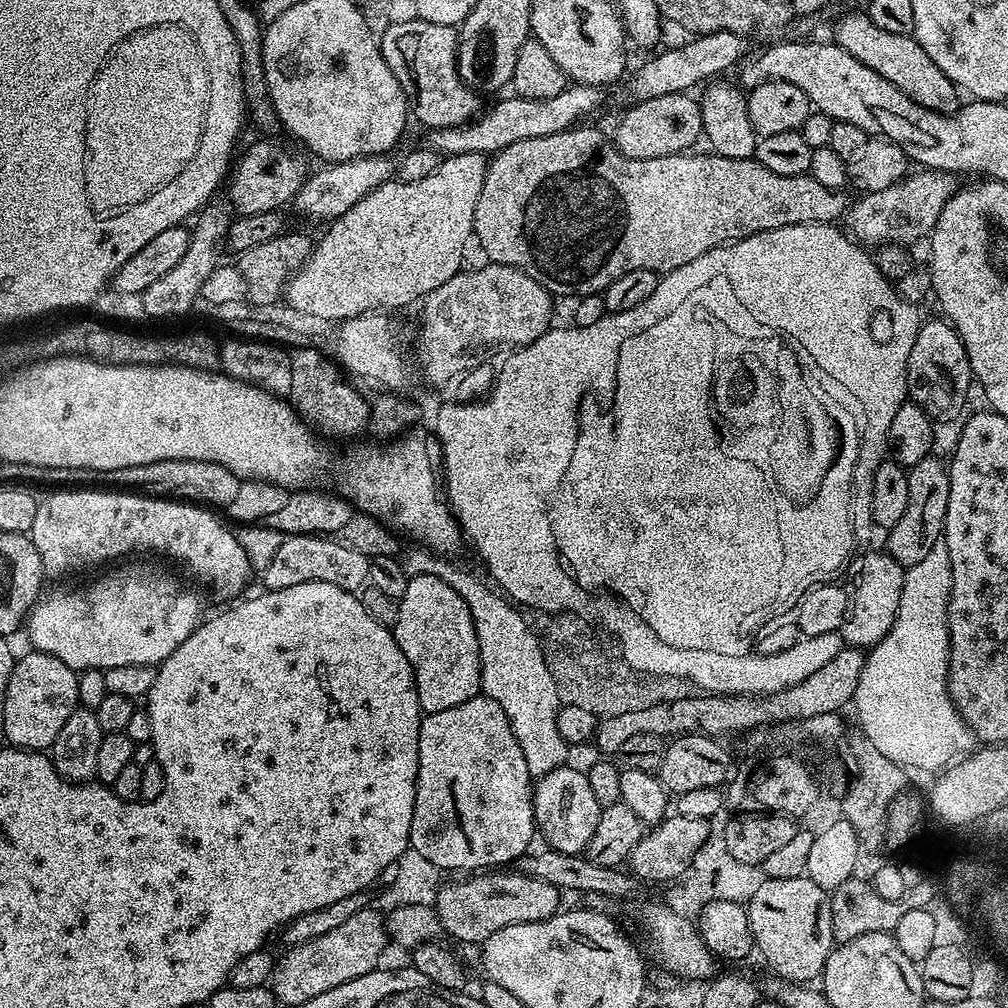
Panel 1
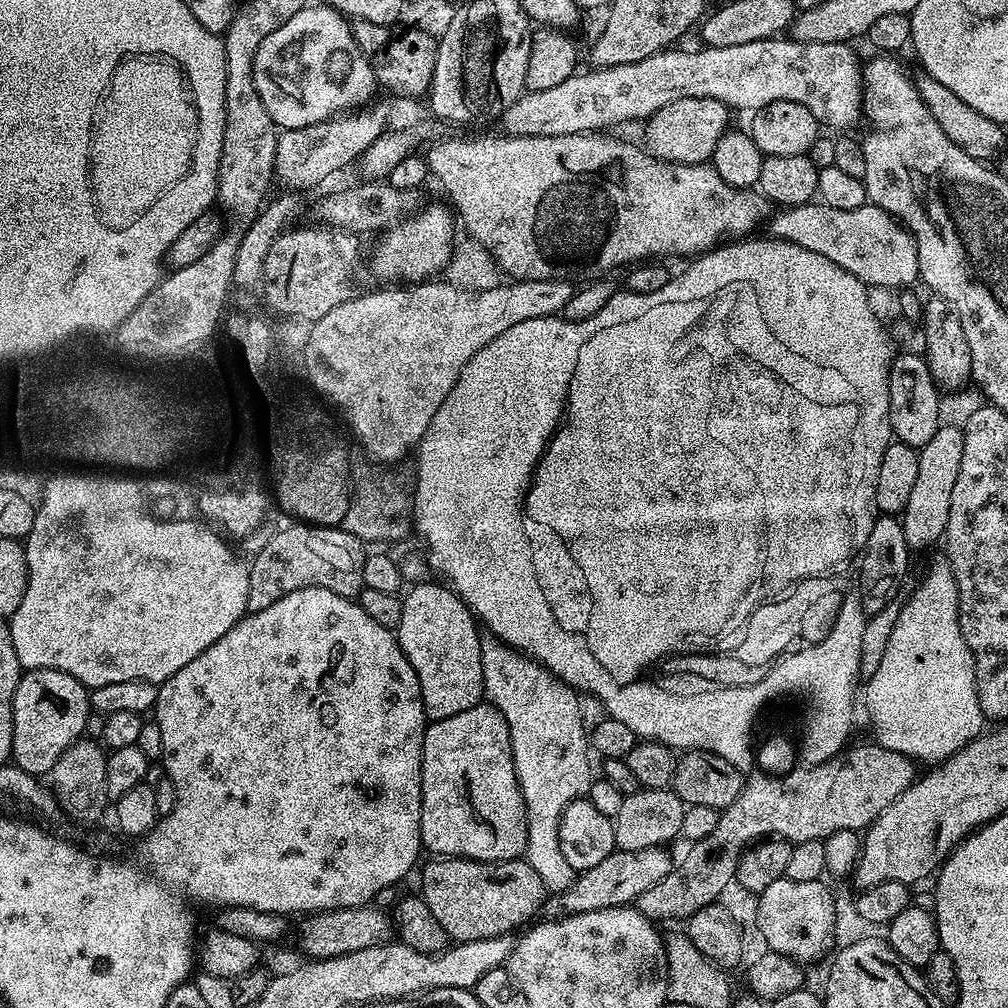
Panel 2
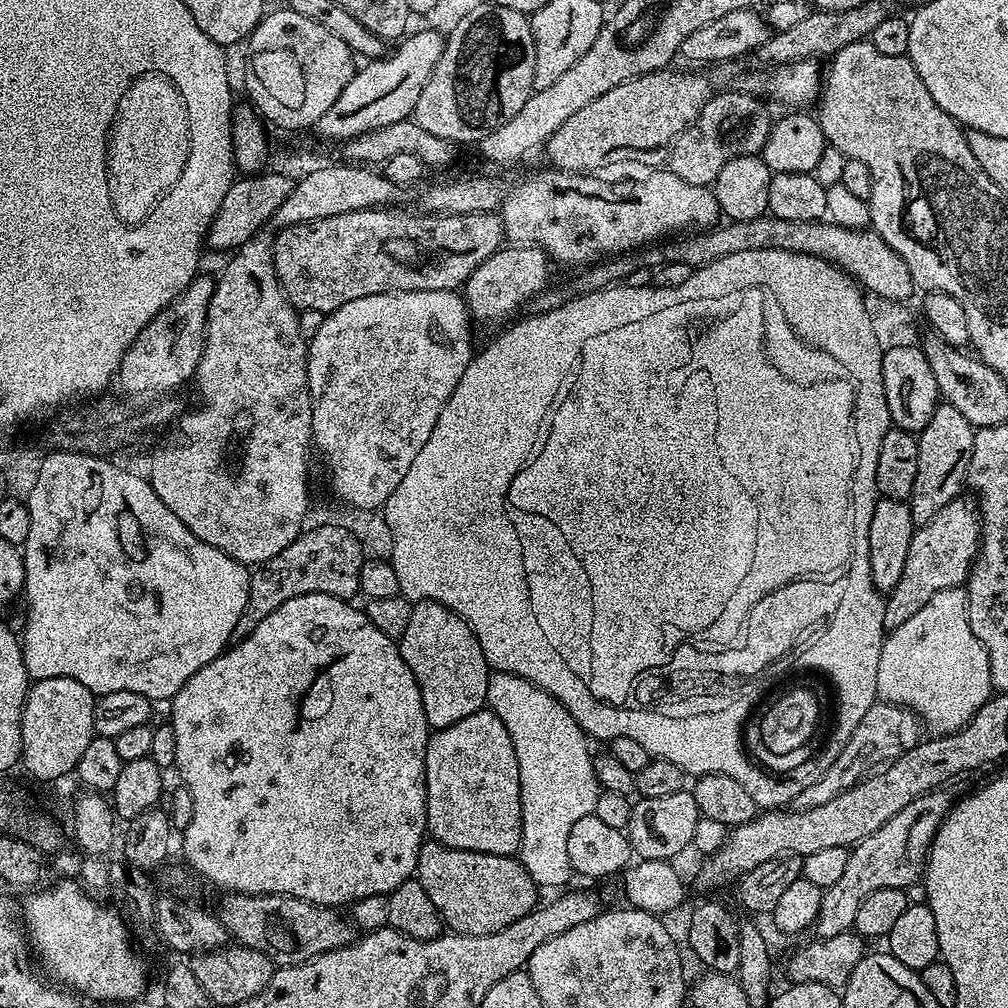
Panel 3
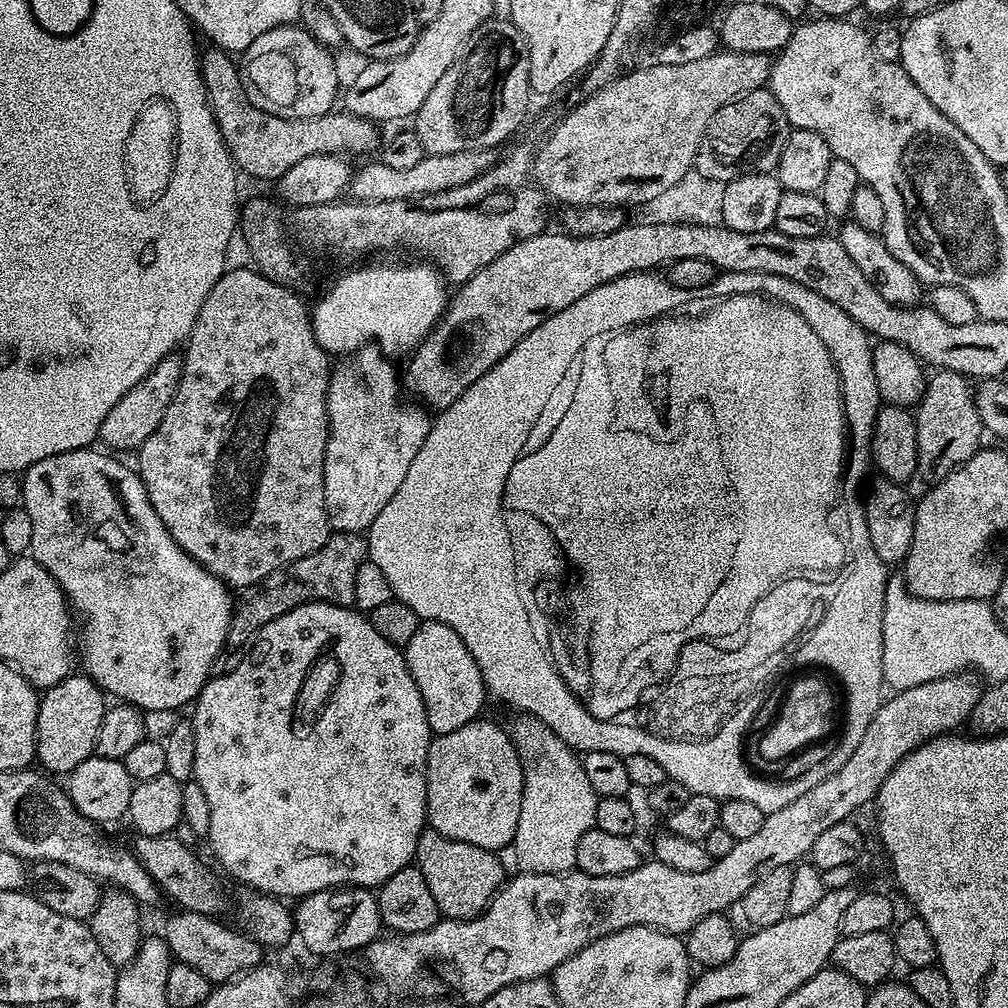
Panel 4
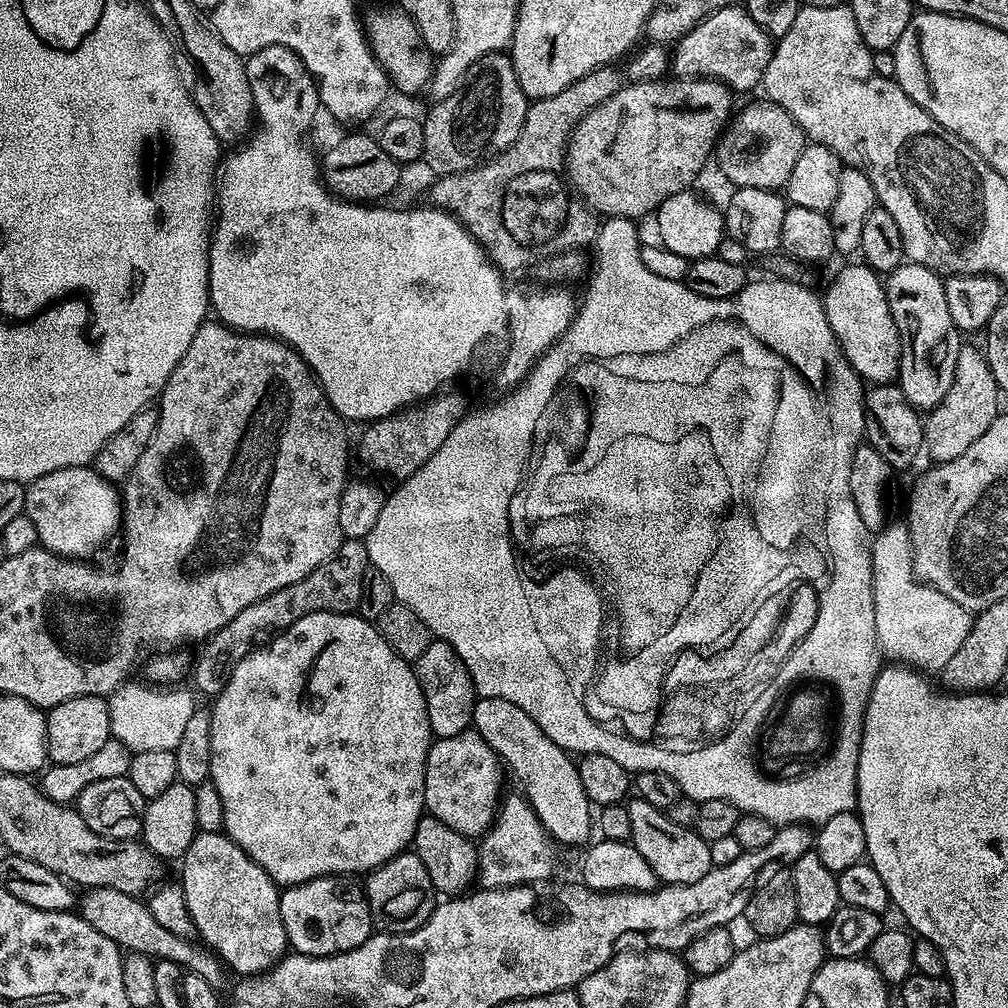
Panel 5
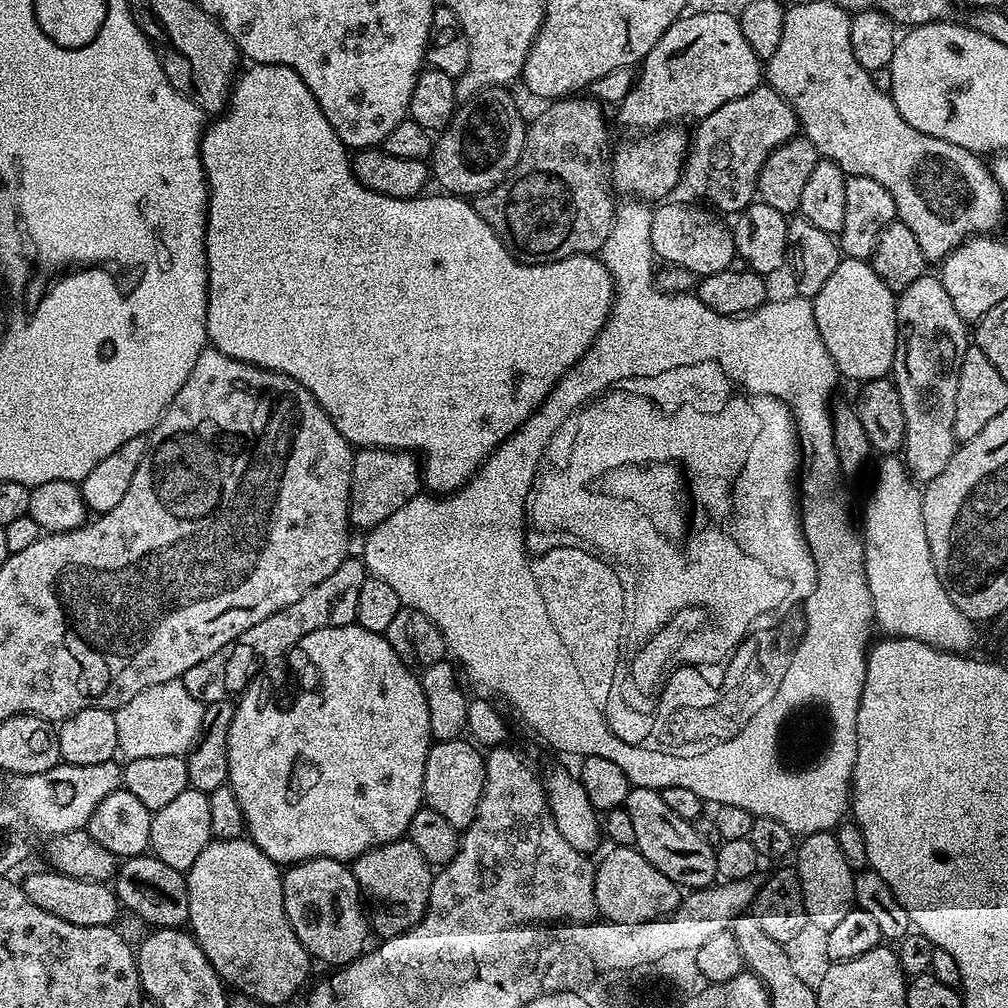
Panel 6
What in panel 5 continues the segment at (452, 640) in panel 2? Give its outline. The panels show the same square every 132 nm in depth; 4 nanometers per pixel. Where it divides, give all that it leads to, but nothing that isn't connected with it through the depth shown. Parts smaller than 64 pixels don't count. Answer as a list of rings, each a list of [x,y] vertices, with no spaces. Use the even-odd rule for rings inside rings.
[[[433,639],[432,644],[426,646],[426,654],[414,661],[414,667],[426,698],[426,714],[430,718],[433,737],[450,738],[469,731],[478,697],[472,675],[456,651],[445,640]]]

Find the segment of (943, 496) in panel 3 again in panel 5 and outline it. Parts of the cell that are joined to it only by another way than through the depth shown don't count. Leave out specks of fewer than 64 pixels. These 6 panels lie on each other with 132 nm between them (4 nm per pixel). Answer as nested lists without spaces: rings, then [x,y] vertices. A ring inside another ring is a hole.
[[[961,347],[958,354],[958,366],[954,370],[954,380],[946,396],[938,402],[923,417],[924,421],[924,447],[923,451],[929,456],[929,461],[941,464],[958,458],[986,430],[990,430],[990,422],[1001,411],[1002,393],[996,387],[996,379],[988,365],[988,357],[983,351],[976,348]]]

